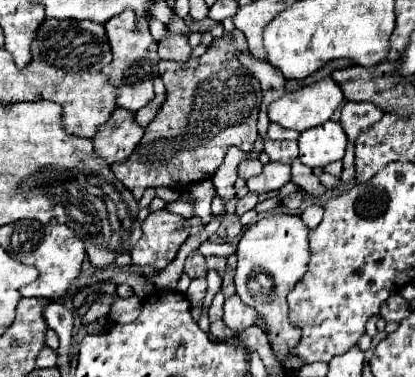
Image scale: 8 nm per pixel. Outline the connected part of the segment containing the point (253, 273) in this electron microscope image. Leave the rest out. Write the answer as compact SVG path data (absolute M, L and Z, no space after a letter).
M276 213L270 217L262 217L254 225L246 227L238 243L236 255L238 255L234 275L236 293L246 305L254 307L266 319L268 341L272 345L274 355L282 359L296 345L296 339L300 339L300 329L292 327L288 321L286 295L296 285L296 281L300 281L300 277L306 273L310 261L308 227L298 215Z

